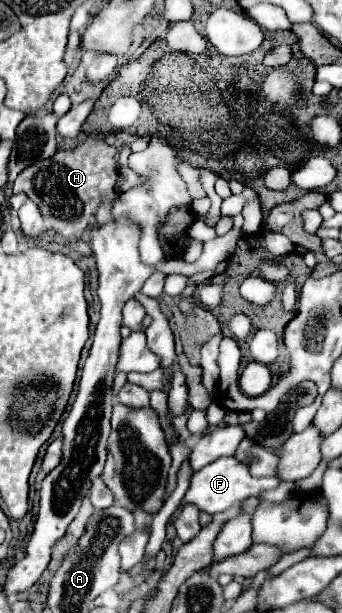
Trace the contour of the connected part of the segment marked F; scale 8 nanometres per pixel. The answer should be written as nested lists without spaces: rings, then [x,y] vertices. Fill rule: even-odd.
[[[220,458],[208,466],[204,466],[202,470],[194,472],[192,478],[190,478],[190,488],[182,500],[180,506],[196,506],[198,510],[202,512],[208,512],[208,514],[218,514],[218,512],[224,512],[226,508],[230,508],[232,504],[244,500],[244,498],[250,498],[250,496],[258,496],[260,492],[264,490],[270,490],[270,488],[276,488],[280,486],[282,480],[280,478],[254,478],[248,468],[244,464],[240,464],[236,458]]]

